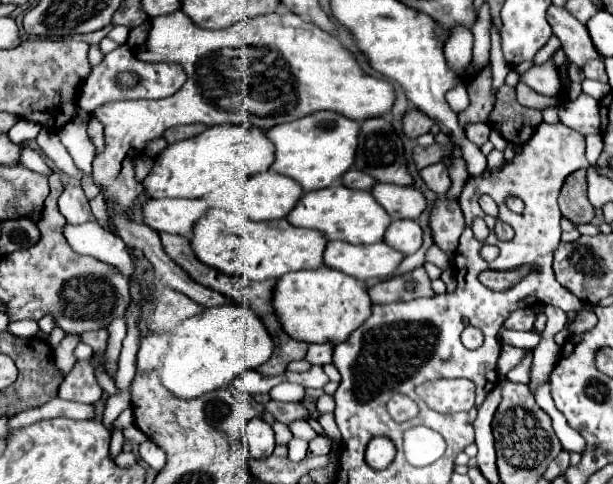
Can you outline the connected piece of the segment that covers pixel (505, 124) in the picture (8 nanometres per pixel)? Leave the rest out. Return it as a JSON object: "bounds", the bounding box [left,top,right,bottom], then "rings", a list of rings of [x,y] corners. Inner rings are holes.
{"bounds":[489,86,543,144],"rings":[[[503,86],[499,90],[495,108],[489,114],[489,124],[491,126],[495,124],[495,130],[501,132],[501,136],[507,142],[523,144],[523,136],[527,142],[539,122],[543,122],[539,110],[531,110],[525,106],[521,106],[521,110],[519,110],[519,102],[515,98],[515,88]]]}

